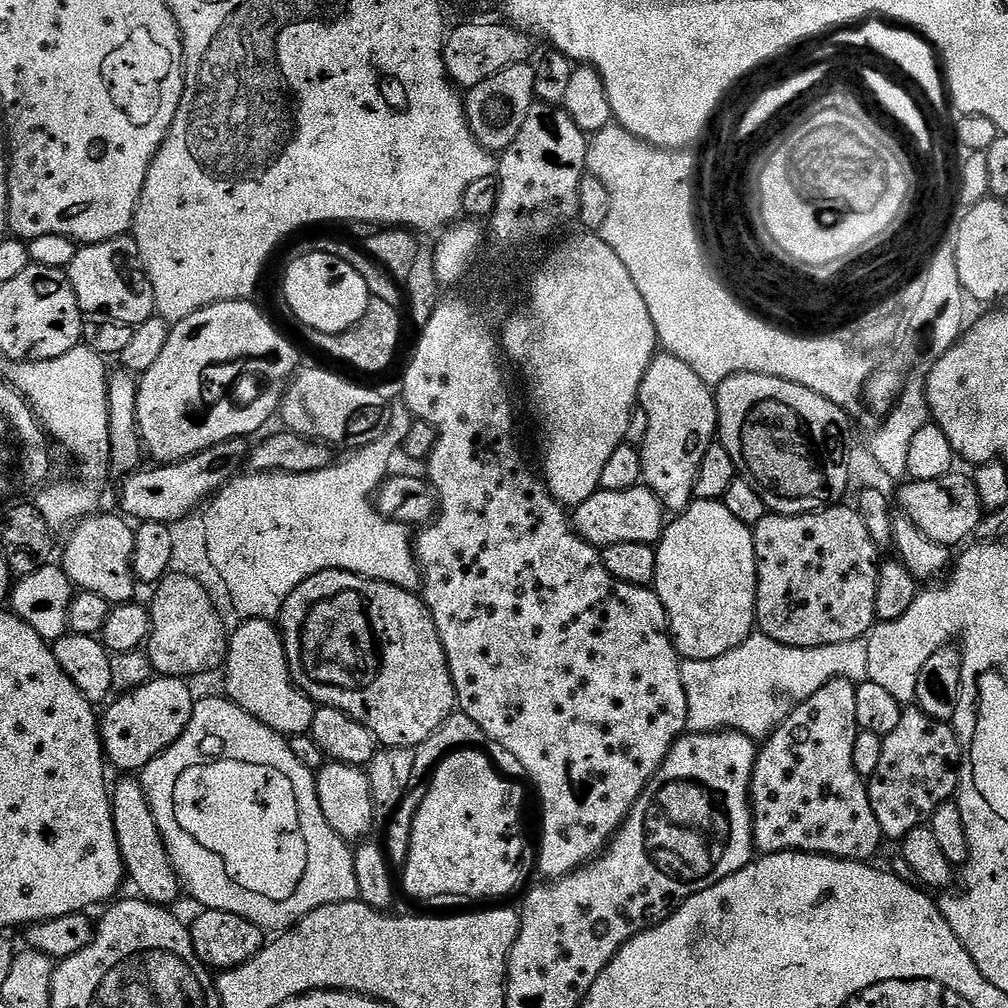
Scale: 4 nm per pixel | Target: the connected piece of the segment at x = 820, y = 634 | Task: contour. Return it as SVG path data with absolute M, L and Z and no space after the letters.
M833 506L823 512L812 512L808 516L778 516L765 514L762 522L754 525L752 537L756 551L756 622L759 631L765 636L774 638L774 642L782 642L795 648L817 648L830 646L838 642L850 642L867 637L871 633L876 618L876 595L878 594L878 574L882 563L878 555L876 541L870 538L870 530L866 530L866 522L862 522L859 511L855 507Z

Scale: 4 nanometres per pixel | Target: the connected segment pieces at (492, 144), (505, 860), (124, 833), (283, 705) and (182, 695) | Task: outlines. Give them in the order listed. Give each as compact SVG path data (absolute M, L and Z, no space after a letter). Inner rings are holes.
M530 62L507 67L469 89L465 97L465 116L475 138L487 151L500 153L518 136L535 101L534 66Z
M465 747L445 757L430 776L427 785L425 801L418 807L417 816L414 818L413 830L410 834L409 854L402 864L404 870L404 884L402 880L402 892L412 900L436 900L439 896L461 896L464 900L488 900L484 902L496 902L499 896L508 896L520 884L520 863L524 860L524 832L520 829L520 815L524 812L524 792L512 780L496 773L492 760L483 756L475 747Z
M120 778L111 789L112 817L118 838L120 853L124 859L124 870L130 884L137 888L139 895L149 904L172 906L182 896L182 885L176 874L176 867L168 857L168 847L156 825L150 802L144 793L144 786L136 778Z
M244 620L241 625L237 632L231 633L228 655L222 665L227 699L234 701L238 707L246 710L246 714L250 714L258 722L270 726L285 738L303 737L305 734L311 733L312 719L317 705L313 704L292 680L279 627L270 620Z
M179 676L153 678L138 690L117 695L107 705L108 713L105 716L103 713L100 724L100 738L104 742L107 763L121 768L124 774L139 773L186 730L192 717L193 703L187 679Z

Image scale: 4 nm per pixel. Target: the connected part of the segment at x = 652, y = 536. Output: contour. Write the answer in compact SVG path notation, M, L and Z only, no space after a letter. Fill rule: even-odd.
M637 486L621 492L601 490L595 492L590 498L586 498L586 502L575 505L574 531L597 550L622 542L655 545L664 535L666 527L664 516L666 517L664 505L647 486Z

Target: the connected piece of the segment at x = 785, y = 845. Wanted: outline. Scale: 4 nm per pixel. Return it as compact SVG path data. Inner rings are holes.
M831 680L818 690L809 700L797 703L784 717L779 728L763 741L762 747L756 753L756 765L752 775L752 843L761 853L774 852L812 852L815 856L833 856L839 860L871 861L872 855L880 848L882 833L878 826L878 818L874 818L874 810L870 806L868 786L865 777L854 770L854 738L858 738L858 698L856 684L851 680Z

